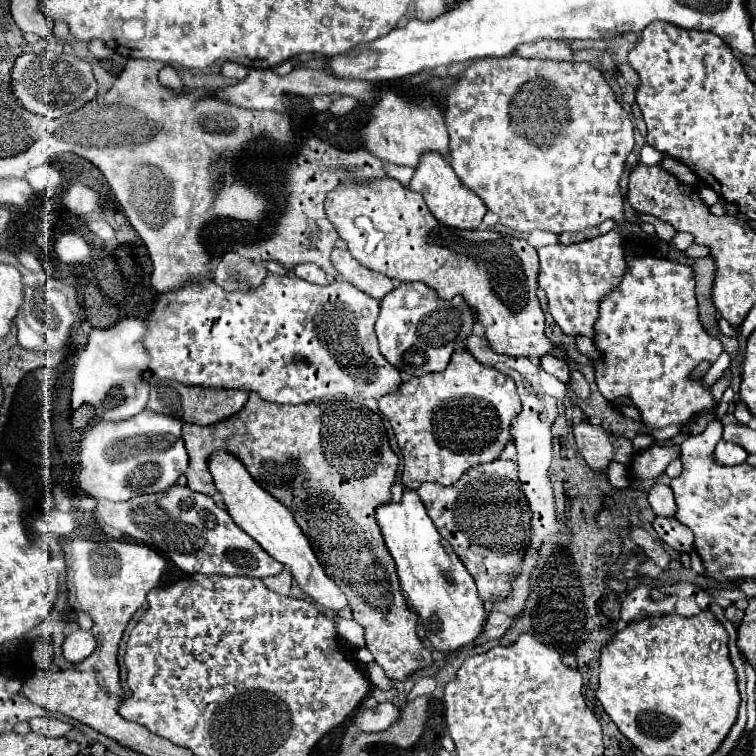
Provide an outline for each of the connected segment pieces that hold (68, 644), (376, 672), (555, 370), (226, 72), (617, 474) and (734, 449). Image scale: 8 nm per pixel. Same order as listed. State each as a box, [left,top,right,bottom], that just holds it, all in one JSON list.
[[62,630,96,664],[368,662,392,690],[540,356,570,384],[222,62,248,80],[606,462,630,490],[714,440,748,466]]

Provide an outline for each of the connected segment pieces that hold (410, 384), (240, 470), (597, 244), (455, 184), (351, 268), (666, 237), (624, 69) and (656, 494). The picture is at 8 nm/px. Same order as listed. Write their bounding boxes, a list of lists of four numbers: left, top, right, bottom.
[[378,350,522,490],[210,452,348,616],[538,230,624,336],[410,152,488,230],[330,248,394,300],[638,214,676,242],[616,62,638,86],[648,482,676,516]]

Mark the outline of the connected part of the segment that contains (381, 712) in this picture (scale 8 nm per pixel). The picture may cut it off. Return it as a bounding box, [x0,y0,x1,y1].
[352,702,400,732]

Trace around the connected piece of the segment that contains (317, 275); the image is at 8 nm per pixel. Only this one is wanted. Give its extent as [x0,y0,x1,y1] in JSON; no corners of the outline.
[294,262,326,286]

